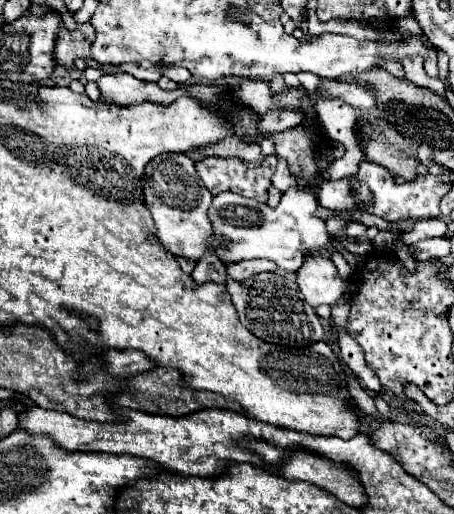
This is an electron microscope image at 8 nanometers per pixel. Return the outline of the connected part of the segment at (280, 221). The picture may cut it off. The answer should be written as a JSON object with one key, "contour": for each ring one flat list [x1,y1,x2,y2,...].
{"contour":[[288,188,276,208,232,192,222,192,212,198,208,220,212,220,212,230,218,236,224,236,230,244,228,248,216,248,214,254,224,264,252,258,268,258,276,262,278,268,292,274,300,268,308,252,322,252,332,242,324,222,314,216,316,208,318,200,310,192,298,192,296,188]]}

